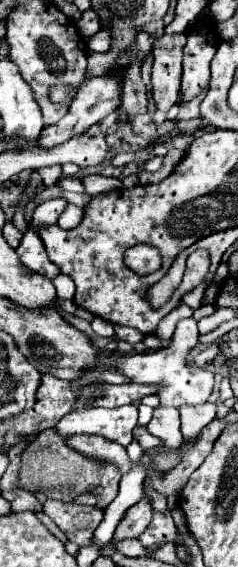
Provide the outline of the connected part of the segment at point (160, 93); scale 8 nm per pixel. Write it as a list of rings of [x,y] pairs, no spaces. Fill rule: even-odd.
[[[163,35],[153,45],[153,99],[163,113],[175,105],[175,93],[179,93],[183,35]]]

